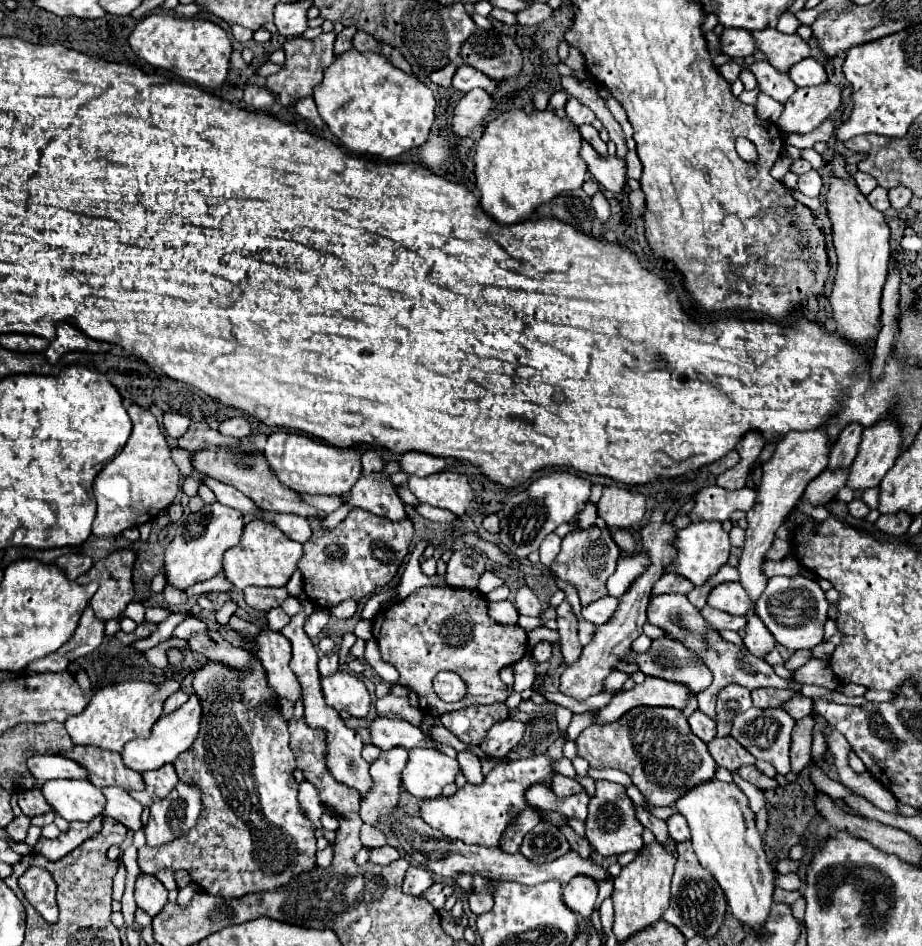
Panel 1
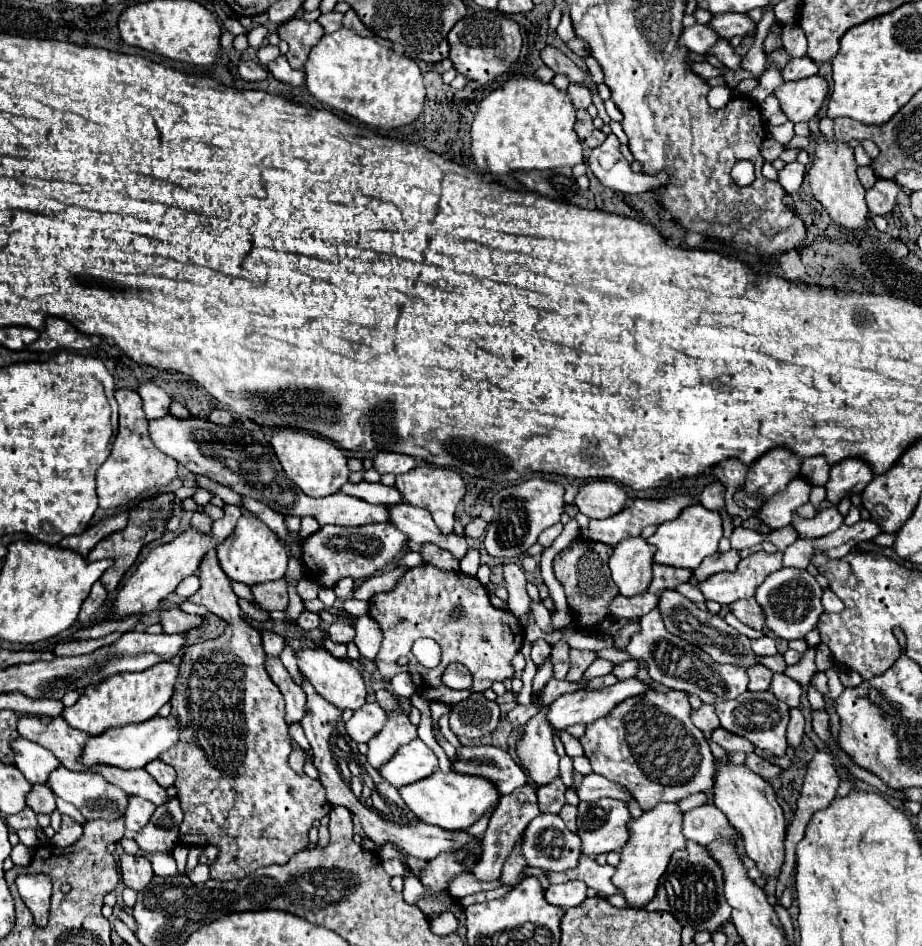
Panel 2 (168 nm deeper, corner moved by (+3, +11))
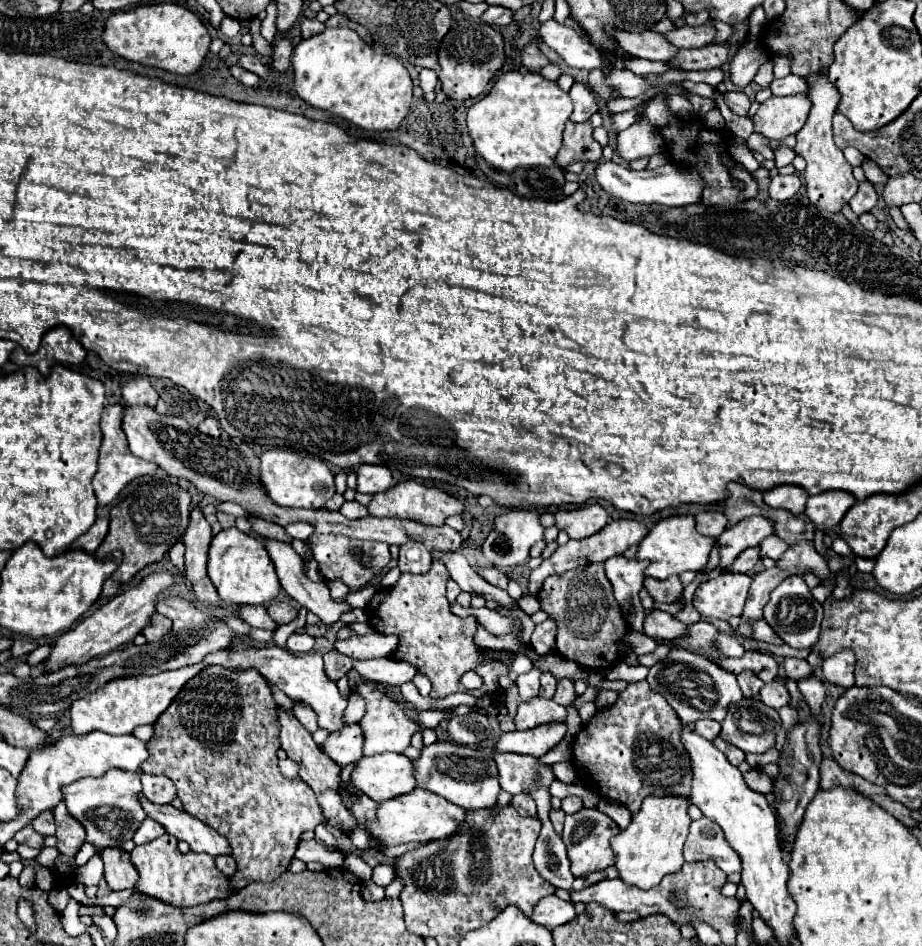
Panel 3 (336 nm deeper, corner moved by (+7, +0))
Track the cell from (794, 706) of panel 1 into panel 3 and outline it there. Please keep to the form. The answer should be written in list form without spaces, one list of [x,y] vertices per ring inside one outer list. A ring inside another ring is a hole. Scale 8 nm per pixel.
[[[772,681],[760,689],[760,699],[764,705],[768,705],[772,709],[780,709],[780,707],[788,705],[790,695],[788,695],[784,685],[780,685],[778,681]]]

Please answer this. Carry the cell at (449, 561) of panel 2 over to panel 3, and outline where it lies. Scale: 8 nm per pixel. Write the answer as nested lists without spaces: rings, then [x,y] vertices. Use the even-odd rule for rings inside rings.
[[[408,541],[400,547],[398,567],[402,573],[426,573],[430,571],[432,557],[420,541]]]

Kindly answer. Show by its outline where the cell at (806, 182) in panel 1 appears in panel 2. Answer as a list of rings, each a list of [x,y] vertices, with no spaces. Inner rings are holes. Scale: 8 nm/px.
[[[792,162],[792,164],[786,164],[780,172],[778,172],[778,184],[782,186],[782,190],[784,192],[788,192],[788,194],[794,194],[798,188],[800,188],[800,184],[802,184],[802,180],[804,180],[804,164],[800,164],[800,162]]]

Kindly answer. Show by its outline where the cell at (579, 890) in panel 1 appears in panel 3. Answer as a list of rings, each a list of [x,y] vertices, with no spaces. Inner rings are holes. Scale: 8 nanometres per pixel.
[[[548,895],[538,901],[538,905],[534,907],[534,913],[530,917],[532,917],[532,921],[536,921],[548,929],[554,929],[558,925],[572,921],[576,917],[576,909],[574,909],[574,903],[558,899],[556,895]]]

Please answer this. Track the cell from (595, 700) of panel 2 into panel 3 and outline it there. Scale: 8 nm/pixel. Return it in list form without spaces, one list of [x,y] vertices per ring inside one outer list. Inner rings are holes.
[[[556,721],[556,723],[538,725],[536,729],[530,729],[530,731],[502,733],[496,743],[496,751],[542,757],[566,737],[566,729],[568,727],[564,721]]]

